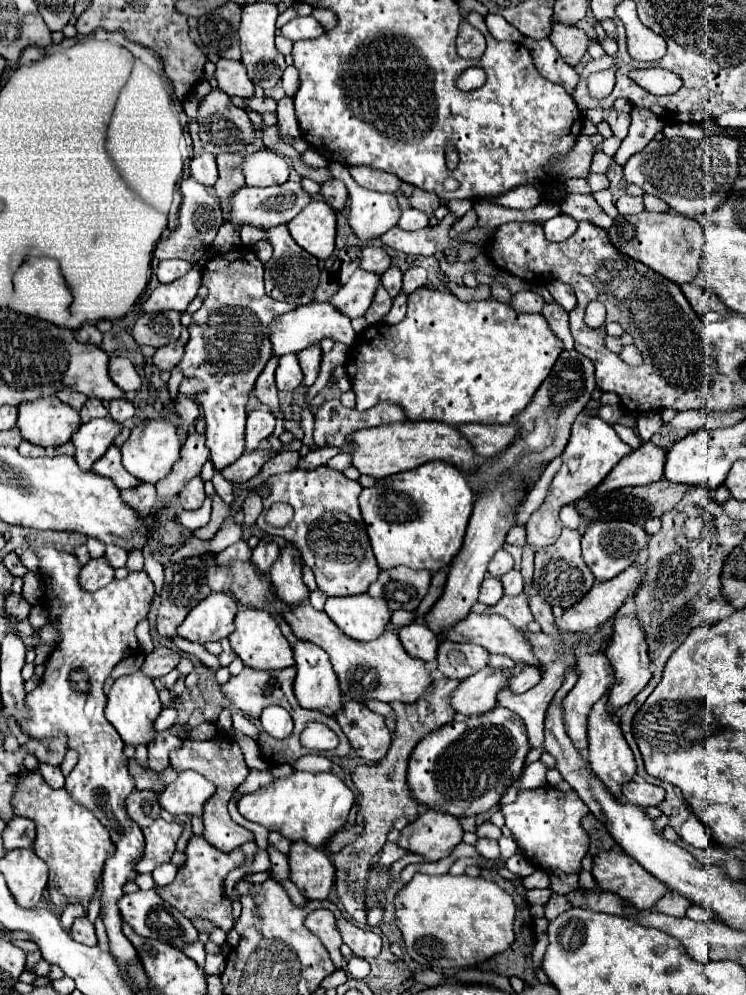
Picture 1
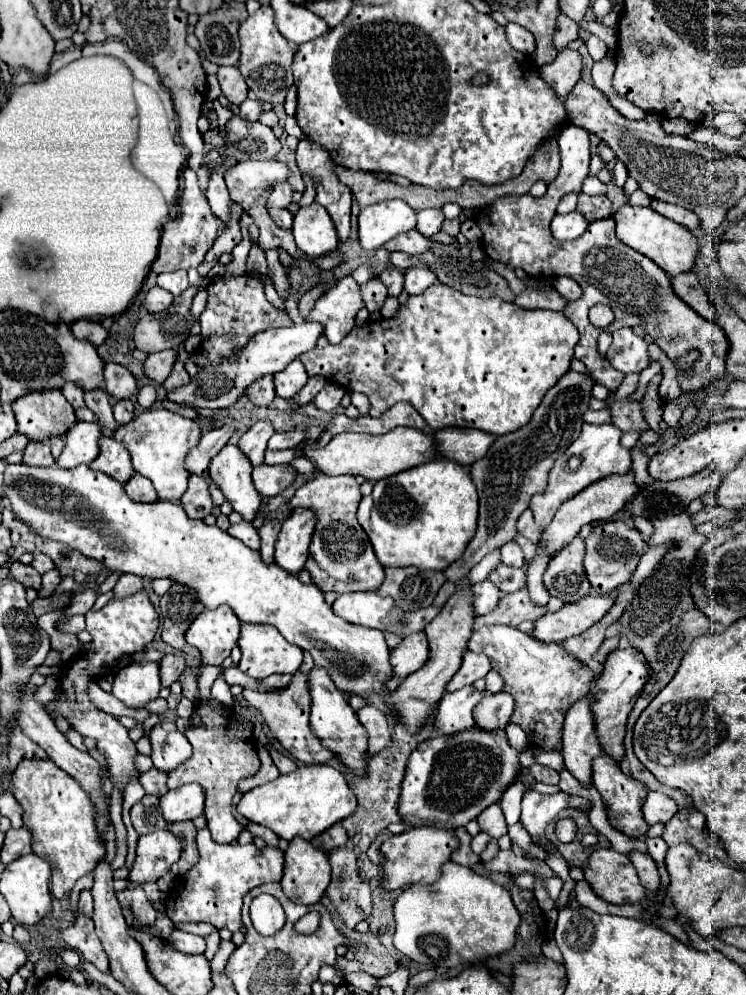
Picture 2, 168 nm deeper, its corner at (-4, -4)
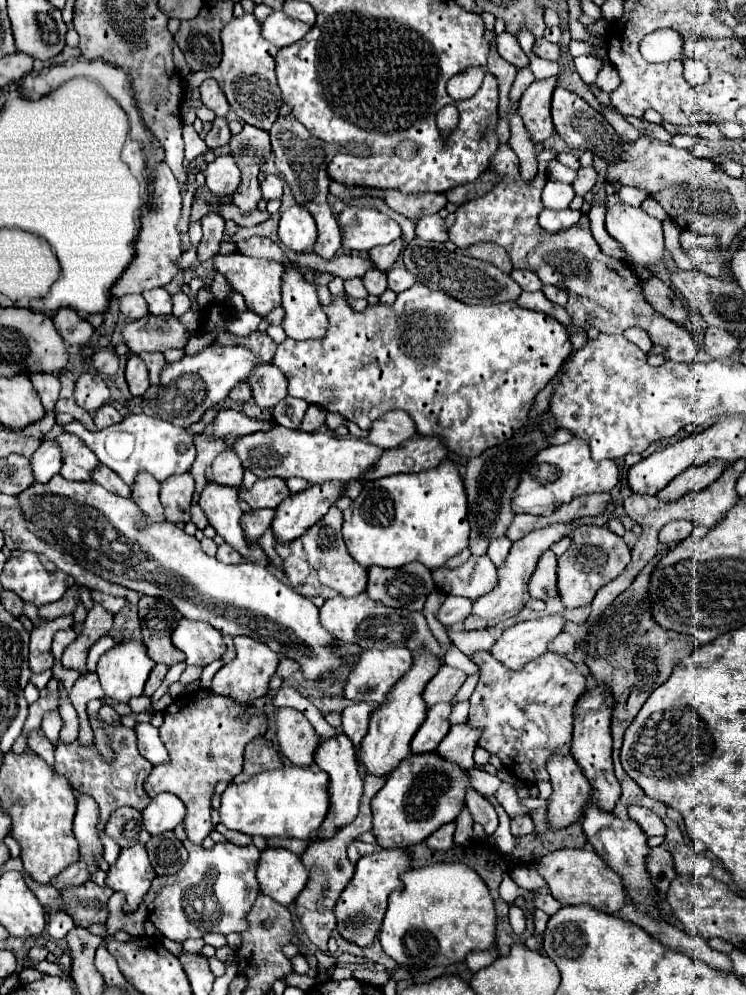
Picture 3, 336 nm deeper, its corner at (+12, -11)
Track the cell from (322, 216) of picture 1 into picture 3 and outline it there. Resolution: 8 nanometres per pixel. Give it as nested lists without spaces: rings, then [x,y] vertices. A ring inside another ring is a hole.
[[[292,206],[280,216],[278,236],[282,244],[294,252],[310,252],[316,242],[316,222],[302,206]]]

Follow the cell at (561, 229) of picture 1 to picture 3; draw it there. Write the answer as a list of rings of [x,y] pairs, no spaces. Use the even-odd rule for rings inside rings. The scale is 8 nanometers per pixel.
[[[544,208],[540,212],[540,226],[548,232],[558,232],[558,230],[572,228],[580,220],[580,216],[582,216],[582,212],[572,210],[572,208],[564,208],[564,210]]]

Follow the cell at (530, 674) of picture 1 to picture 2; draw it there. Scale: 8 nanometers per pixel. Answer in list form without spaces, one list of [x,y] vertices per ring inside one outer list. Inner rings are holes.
[[[486,693],[482,703],[474,711],[474,719],[478,727],[490,731],[490,729],[506,727],[512,717],[512,711],[514,711],[514,701],[508,693],[500,693],[500,695]]]

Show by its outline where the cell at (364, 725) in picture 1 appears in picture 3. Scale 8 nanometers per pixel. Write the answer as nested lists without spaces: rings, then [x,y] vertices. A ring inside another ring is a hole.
[[[352,704],[342,710],[342,730],[354,742],[354,748],[360,748],[360,740],[368,732],[368,722],[376,710],[376,704]]]

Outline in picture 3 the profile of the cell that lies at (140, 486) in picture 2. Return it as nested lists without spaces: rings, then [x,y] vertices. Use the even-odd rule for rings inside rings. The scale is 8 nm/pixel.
[[[98,464],[96,470],[92,470],[92,480],[110,490],[112,494],[130,498],[130,488],[124,484],[124,480],[118,474],[114,474],[114,470],[108,470],[104,464]]]

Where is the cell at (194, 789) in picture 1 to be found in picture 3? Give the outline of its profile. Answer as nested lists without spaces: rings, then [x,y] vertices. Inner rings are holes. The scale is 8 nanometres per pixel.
[[[158,794],[150,800],[150,804],[142,810],[142,822],[144,828],[154,836],[168,830],[174,830],[184,820],[186,808],[182,800],[174,794]]]

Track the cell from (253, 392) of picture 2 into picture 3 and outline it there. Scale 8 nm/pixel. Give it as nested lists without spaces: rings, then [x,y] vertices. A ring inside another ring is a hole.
[[[242,382],[240,386],[236,386],[236,390],[232,390],[230,398],[232,398],[234,402],[240,402],[240,404],[248,402],[248,400],[252,398],[252,392],[250,392],[250,386],[248,386],[246,382]]]

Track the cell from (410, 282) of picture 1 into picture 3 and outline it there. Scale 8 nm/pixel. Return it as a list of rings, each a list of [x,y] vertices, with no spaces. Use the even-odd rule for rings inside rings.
[[[392,268],[386,276],[388,276],[388,288],[394,290],[396,294],[408,290],[416,282],[416,278],[408,270],[400,270],[400,268]]]

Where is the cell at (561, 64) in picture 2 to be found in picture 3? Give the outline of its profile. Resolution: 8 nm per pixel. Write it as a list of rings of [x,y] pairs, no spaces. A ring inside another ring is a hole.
[[[556,78],[536,80],[520,98],[518,114],[536,142],[544,142],[554,132],[554,124],[550,118],[550,98],[554,88]]]

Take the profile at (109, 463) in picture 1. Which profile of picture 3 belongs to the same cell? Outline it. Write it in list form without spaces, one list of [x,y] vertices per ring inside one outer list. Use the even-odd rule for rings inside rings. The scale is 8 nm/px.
[[[60,434],[54,442],[64,454],[60,476],[66,480],[90,480],[90,472],[98,466],[96,454],[92,454],[92,450],[88,450],[88,446],[74,434]]]

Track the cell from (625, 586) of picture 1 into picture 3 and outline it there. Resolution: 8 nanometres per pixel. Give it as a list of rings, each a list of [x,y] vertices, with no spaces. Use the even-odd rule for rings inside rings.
[[[544,616],[540,620],[518,622],[502,632],[490,654],[508,670],[520,670],[526,662],[542,656],[546,644],[564,628],[562,616]]]

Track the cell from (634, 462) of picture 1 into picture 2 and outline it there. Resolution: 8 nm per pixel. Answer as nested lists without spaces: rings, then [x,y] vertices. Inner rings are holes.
[[[628,471],[624,475],[610,475],[608,479],[600,479],[600,483],[592,483],[590,487],[586,487],[580,495],[572,497],[570,501],[566,501],[558,513],[554,515],[554,521],[550,523],[550,527],[546,529],[544,537],[548,543],[548,551],[550,555],[554,555],[556,551],[560,551],[568,541],[572,541],[580,527],[586,523],[596,523],[596,521],[608,521],[616,511],[620,511],[624,507],[624,503],[640,489],[640,485],[634,479],[634,473]]]

